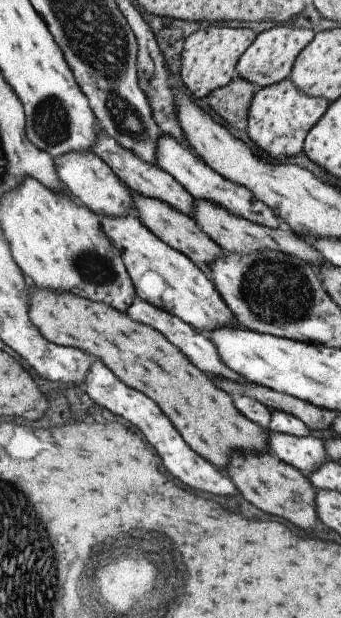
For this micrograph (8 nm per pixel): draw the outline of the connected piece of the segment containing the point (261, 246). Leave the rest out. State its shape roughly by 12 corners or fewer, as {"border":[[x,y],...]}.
{"border":[[194,200],[191,218],[226,253],[273,250],[325,261],[283,226],[266,228]]}

